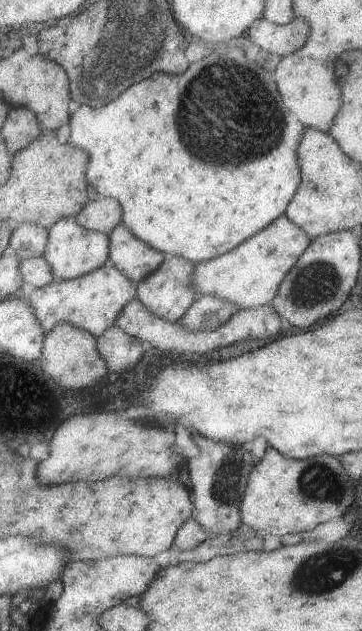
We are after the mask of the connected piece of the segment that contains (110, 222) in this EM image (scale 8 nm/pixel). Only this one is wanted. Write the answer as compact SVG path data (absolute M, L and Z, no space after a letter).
M99 196L76 218L87 229L112 234L124 215L124 205L118 199Z

